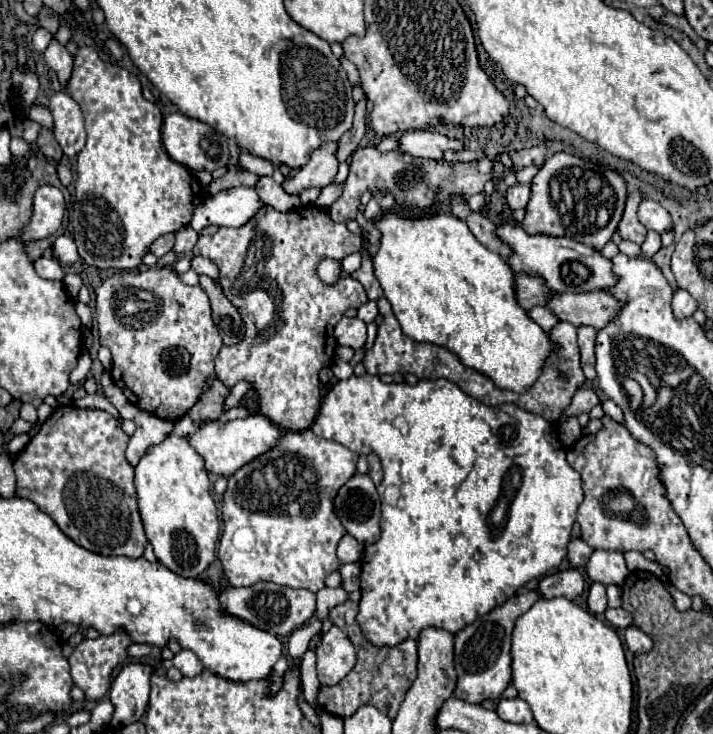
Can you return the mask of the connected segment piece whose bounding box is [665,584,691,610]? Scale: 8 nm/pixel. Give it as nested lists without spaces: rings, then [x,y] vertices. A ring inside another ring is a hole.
[[[665,584],[665,586],[667,586],[667,590],[671,592],[671,596],[673,596],[673,600],[675,600],[675,604],[677,604],[679,610],[689,610],[689,608],[691,608],[691,596],[679,592],[679,590],[677,590],[675,586],[671,586],[671,584]]]

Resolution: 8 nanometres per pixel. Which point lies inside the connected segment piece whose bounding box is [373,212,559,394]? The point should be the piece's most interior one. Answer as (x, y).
(446, 288)

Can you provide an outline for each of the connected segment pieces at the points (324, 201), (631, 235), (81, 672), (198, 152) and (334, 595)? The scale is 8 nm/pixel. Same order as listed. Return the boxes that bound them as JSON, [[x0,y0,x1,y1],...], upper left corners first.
[[315,184,343,210],[619,192,647,246],[69,632,131,700],[161,112,229,172],[315,588,347,620]]

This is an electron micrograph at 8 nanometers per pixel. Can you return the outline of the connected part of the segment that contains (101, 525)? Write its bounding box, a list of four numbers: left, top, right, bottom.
[15,406,147,556]

